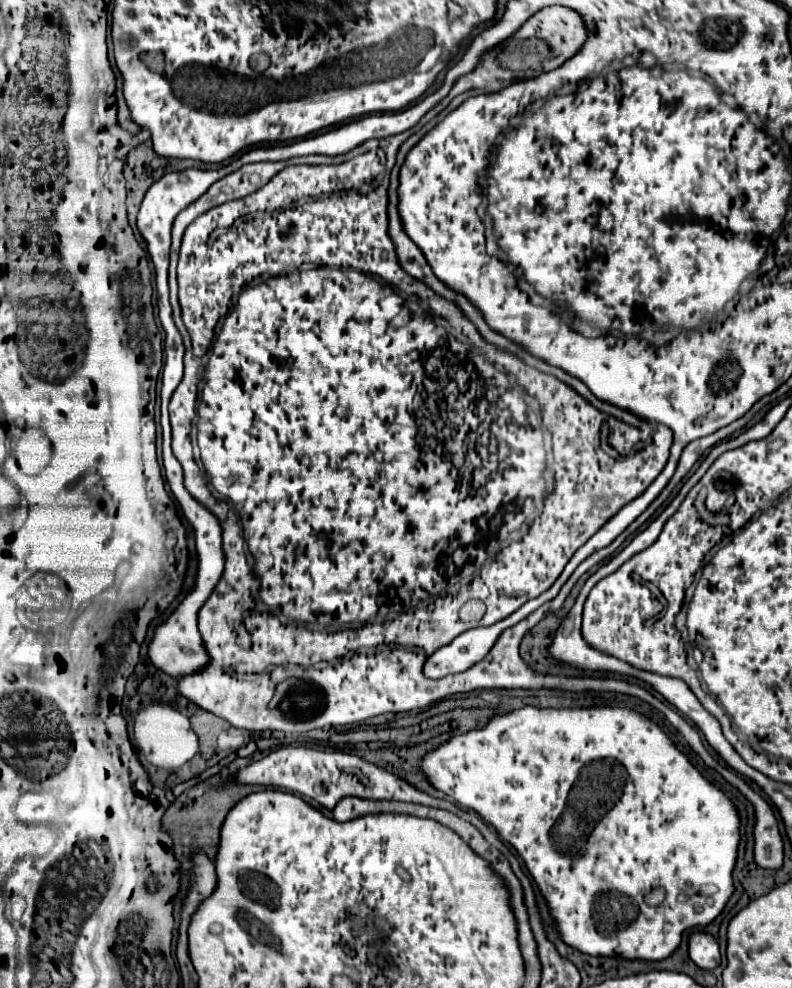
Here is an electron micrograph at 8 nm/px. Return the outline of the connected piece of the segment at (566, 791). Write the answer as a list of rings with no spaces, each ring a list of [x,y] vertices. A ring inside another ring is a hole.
[[[522,707],[522,709],[510,711],[510,713],[492,717],[492,721],[490,721],[484,729],[476,729],[476,731],[470,731],[470,733],[466,733],[466,735],[452,737],[448,743],[440,745],[436,751],[432,751],[432,753],[428,753],[428,755],[424,757],[424,761],[422,761],[422,771],[428,775],[430,783],[432,783],[436,789],[444,791],[446,795],[450,795],[452,799],[456,799],[458,803],[462,803],[462,805],[466,805],[466,807],[478,811],[478,813],[480,813],[488,823],[492,823],[492,825],[498,829],[498,833],[520,853],[520,857],[524,859],[524,863],[526,863],[530,875],[534,877],[534,881],[538,883],[542,895],[546,897],[546,901],[548,901],[548,905],[550,905],[550,911],[552,911],[554,919],[558,921],[558,931],[560,931],[564,943],[568,943],[570,947],[574,947],[574,949],[578,949],[578,951],[582,951],[582,953],[586,953],[586,955],[594,955],[594,957],[596,957],[596,955],[606,955],[606,957],[620,955],[620,957],[628,957],[628,959],[636,959],[636,957],[638,957],[638,959],[646,959],[646,961],[660,961],[660,959],[668,957],[668,955],[678,947],[678,943],[680,943],[680,939],[682,939],[682,933],[684,933],[686,929],[696,927],[696,925],[708,925],[710,921],[714,921],[714,919],[720,915],[720,911],[724,909],[728,897],[730,897],[732,891],[734,891],[734,887],[732,887],[732,869],[734,869],[736,849],[738,849],[738,841],[740,841],[740,833],[738,833],[740,819],[738,819],[736,807],[732,805],[732,801],[730,801],[718,787],[714,787],[712,783],[708,783],[708,781],[698,773],[698,769],[686,759],[686,755],[682,755],[682,753],[674,747],[674,743],[668,739],[668,735],[666,735],[656,723],[652,723],[650,719],[638,715],[636,711],[620,709],[620,707],[590,707],[590,709],[536,709],[536,707]],[[656,887],[662,887],[666,895],[664,895],[662,903],[658,903],[658,905],[648,905],[646,895],[650,895],[650,891],[656,889]],[[682,893],[686,895],[686,899],[680,899]]]

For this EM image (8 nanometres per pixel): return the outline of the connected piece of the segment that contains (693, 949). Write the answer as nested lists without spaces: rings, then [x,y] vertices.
[[[692,933],[688,937],[688,955],[702,969],[714,969],[720,965],[718,943],[708,933]]]

